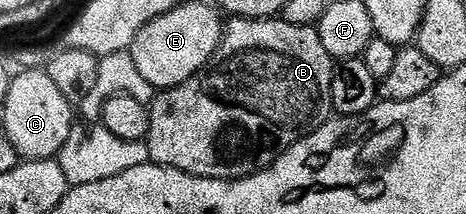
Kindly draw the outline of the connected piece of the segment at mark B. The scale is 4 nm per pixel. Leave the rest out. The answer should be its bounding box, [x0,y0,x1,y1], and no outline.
[148,18,334,180]

